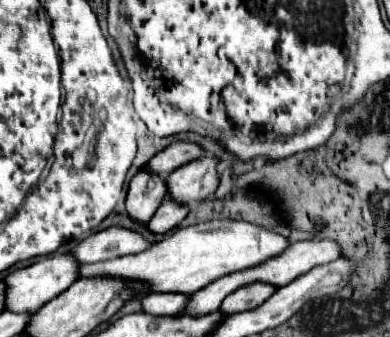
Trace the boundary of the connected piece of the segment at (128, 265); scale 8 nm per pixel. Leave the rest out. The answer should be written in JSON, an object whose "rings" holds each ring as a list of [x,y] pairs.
{"rings":[[[211,220],[211,222],[175,230],[171,236],[151,244],[143,252],[105,260],[105,262],[95,262],[95,264],[81,264],[79,276],[121,278],[121,280],[143,282],[149,294],[155,292],[191,294],[211,284],[211,280],[225,276],[227,272],[239,272],[243,268],[249,268],[251,264],[259,264],[259,260],[267,260],[267,256],[275,256],[275,252],[287,248],[287,242],[289,242],[287,238],[249,222]]]}

